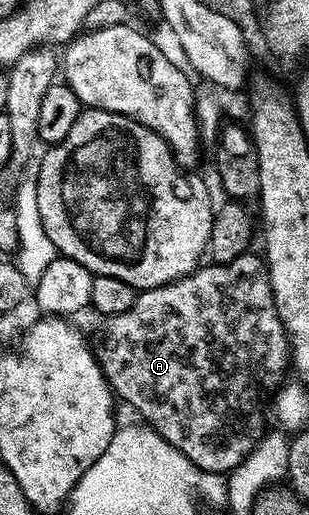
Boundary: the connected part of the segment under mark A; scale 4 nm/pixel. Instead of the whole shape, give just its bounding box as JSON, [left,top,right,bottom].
[96,252,292,476]

